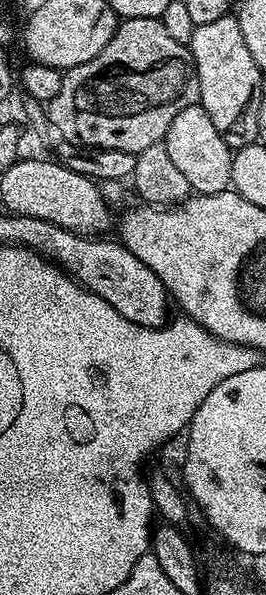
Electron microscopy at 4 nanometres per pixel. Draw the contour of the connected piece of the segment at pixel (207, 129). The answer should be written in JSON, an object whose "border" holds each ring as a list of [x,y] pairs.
{"border":[[[201,105],[185,108],[185,112],[177,112],[173,124],[169,124],[169,132],[165,145],[177,172],[185,175],[195,194],[216,194],[231,186],[231,147],[221,140],[221,132],[209,120],[209,112]]]}

